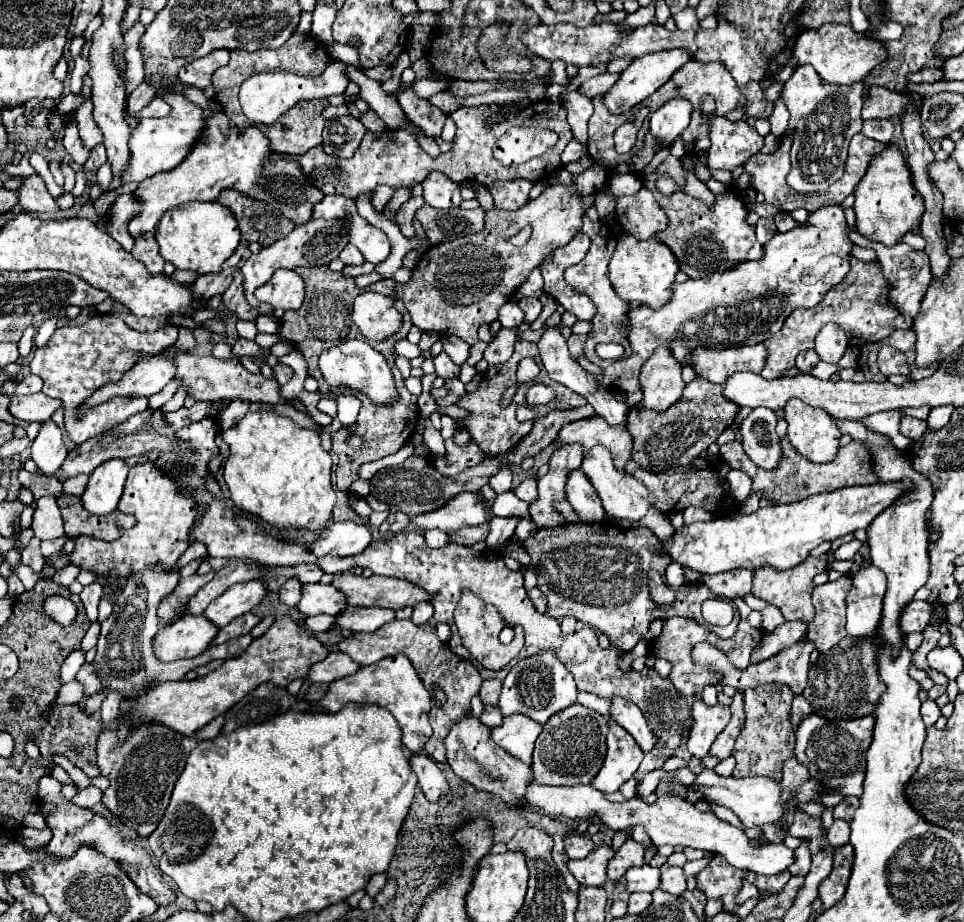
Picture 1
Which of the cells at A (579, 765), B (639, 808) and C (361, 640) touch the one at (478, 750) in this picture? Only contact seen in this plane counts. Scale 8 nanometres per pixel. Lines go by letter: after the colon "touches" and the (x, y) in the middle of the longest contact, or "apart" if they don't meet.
A: touches (533, 773)
B: touches (524, 793)
C: touches (447, 734)

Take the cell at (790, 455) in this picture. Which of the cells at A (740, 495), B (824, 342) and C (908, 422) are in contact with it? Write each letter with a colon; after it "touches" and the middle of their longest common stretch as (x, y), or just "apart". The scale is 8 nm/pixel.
A: touches (747, 474)
B: apart
C: apart

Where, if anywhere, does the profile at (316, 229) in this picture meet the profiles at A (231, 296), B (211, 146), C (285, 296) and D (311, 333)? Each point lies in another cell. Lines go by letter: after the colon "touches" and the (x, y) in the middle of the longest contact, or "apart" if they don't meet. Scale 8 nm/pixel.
A: touches (244, 294)
B: touches (304, 222)
C: touches (266, 282)
D: touches (304, 266)

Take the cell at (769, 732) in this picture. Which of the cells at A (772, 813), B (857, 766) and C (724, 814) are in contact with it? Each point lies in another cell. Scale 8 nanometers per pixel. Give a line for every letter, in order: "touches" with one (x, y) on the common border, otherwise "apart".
A: touches (757, 775)
B: touches (795, 743)
C: apart

